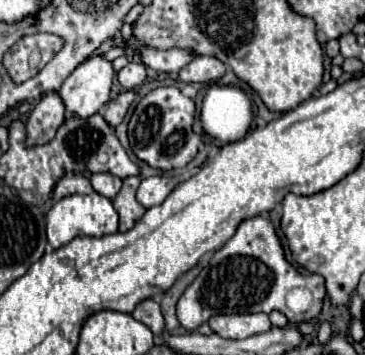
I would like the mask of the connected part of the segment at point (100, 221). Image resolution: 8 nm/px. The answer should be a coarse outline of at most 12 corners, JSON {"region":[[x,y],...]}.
{"region":[[69,195],[47,211],[47,241],[117,233],[111,199]]}

